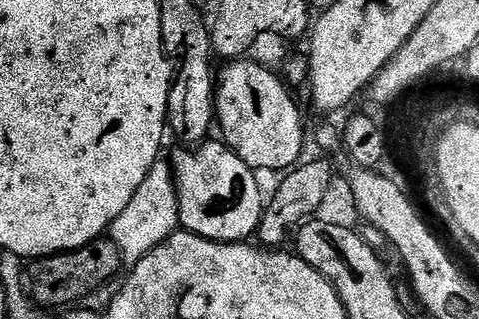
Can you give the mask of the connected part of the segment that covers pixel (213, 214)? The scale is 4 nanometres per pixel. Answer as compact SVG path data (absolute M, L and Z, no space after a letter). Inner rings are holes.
M204 142L194 150L179 150L169 164L175 179L179 222L186 231L219 244L247 242L258 233L265 196L259 193L256 173L223 142Z

